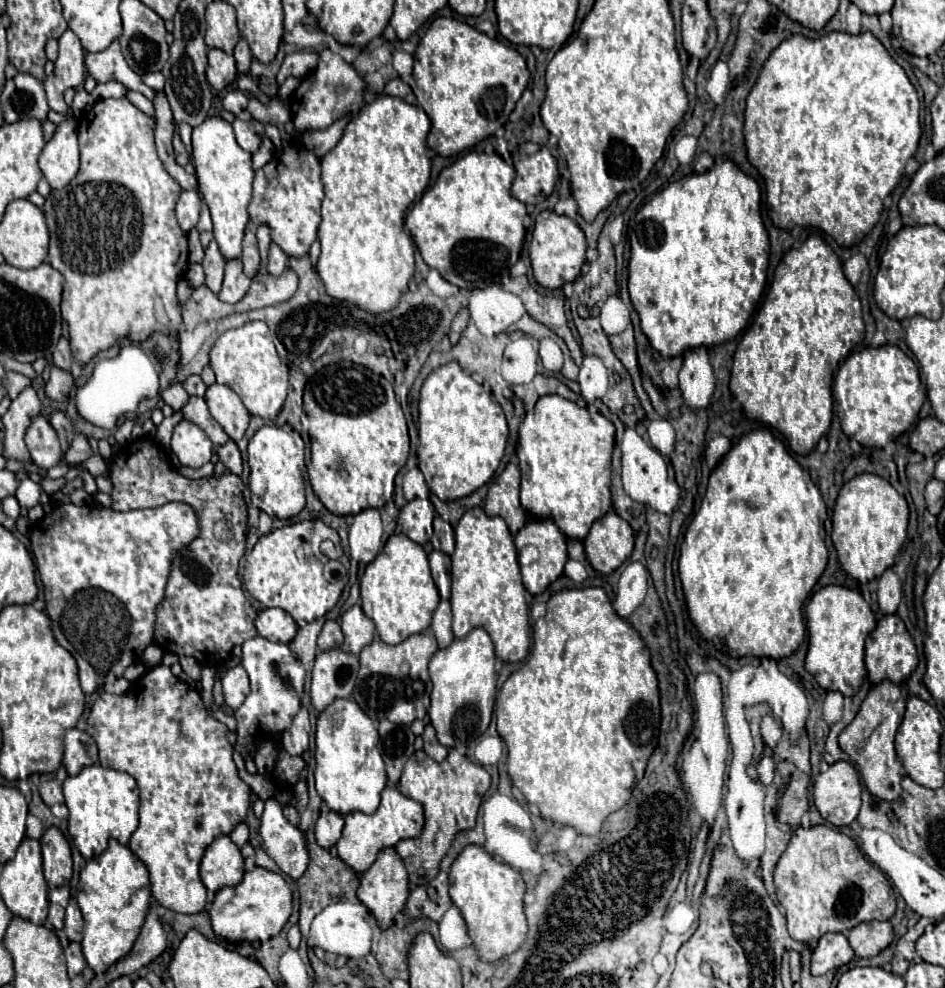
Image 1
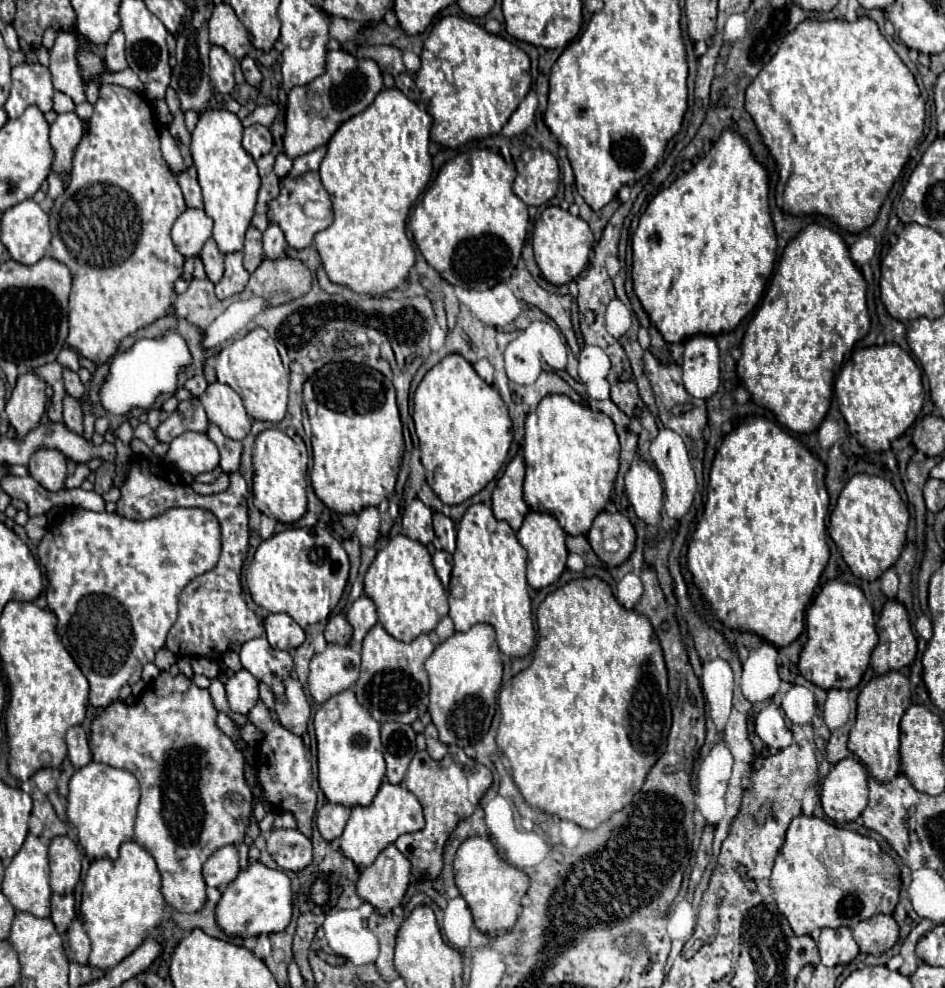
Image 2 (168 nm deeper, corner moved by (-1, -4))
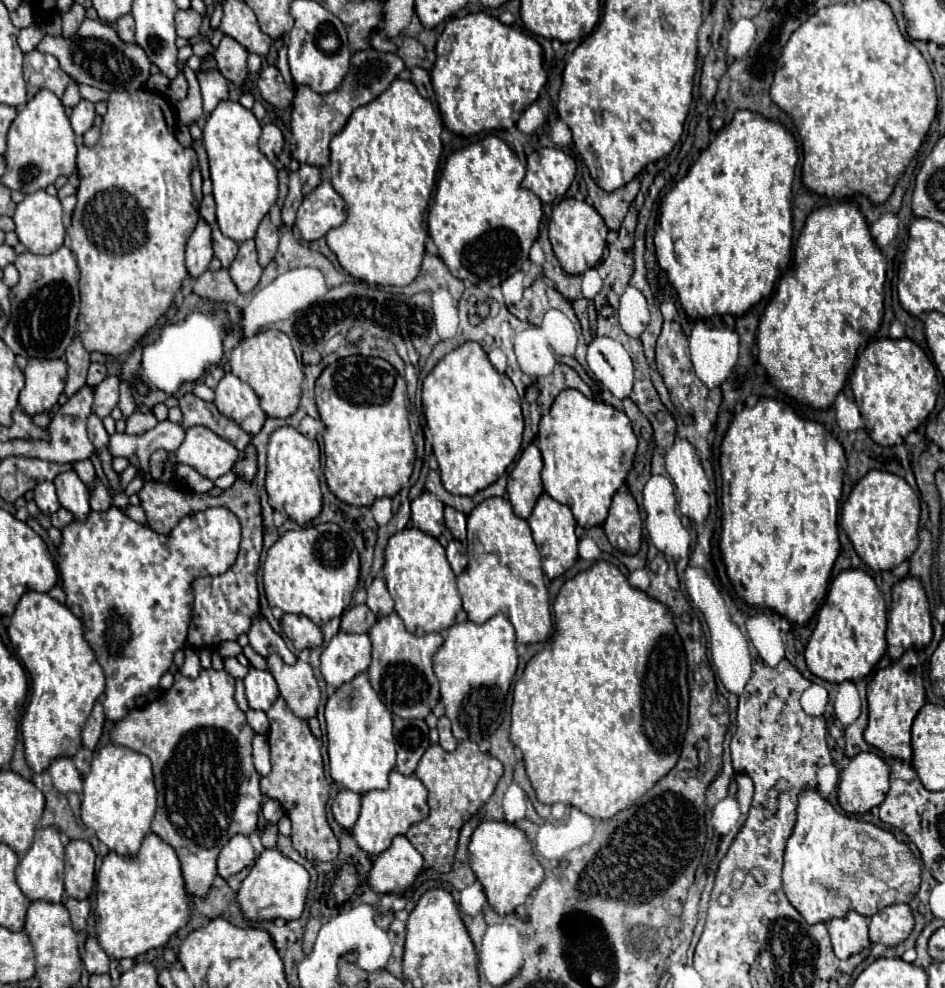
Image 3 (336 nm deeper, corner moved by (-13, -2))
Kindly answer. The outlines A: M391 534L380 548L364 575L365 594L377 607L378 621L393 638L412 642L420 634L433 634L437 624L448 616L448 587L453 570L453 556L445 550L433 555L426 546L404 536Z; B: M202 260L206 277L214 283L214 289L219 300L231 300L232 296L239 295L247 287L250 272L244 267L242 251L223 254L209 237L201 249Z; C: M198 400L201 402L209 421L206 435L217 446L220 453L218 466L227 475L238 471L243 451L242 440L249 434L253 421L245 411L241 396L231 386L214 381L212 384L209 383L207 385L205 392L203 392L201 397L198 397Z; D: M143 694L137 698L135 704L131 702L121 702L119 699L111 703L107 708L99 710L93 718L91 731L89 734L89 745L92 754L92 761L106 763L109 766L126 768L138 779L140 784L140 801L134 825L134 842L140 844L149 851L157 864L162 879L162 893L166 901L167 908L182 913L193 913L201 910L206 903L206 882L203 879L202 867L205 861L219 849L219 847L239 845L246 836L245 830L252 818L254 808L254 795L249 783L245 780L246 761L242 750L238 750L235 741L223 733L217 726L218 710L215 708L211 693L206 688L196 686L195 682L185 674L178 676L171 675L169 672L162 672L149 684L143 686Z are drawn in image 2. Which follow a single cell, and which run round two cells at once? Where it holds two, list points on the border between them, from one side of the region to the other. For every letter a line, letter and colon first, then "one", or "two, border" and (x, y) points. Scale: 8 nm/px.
A: two, border (432, 555), (432, 566), (446, 589)
B: two, border (226, 254), (223, 261), (222, 276), (214, 283)
C: two, border (209, 423), (212, 422), (227, 437), (241, 441)
D: one

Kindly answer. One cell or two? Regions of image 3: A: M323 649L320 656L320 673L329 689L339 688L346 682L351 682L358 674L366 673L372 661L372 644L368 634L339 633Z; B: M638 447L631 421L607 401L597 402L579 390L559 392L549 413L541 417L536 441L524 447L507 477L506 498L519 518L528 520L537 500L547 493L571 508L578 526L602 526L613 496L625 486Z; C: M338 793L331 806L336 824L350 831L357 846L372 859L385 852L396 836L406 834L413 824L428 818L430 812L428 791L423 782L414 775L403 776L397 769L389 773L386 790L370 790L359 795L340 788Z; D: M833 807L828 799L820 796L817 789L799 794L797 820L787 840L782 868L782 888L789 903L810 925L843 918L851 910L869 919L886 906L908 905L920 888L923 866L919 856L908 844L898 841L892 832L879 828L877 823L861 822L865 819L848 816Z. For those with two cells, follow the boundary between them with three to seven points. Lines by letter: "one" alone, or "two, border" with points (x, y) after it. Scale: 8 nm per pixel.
A: one
B: two, border (535, 442), (542, 459), (540, 481), (544, 492)
C: two, border (361, 795), (358, 815), (351, 831)
D: one

